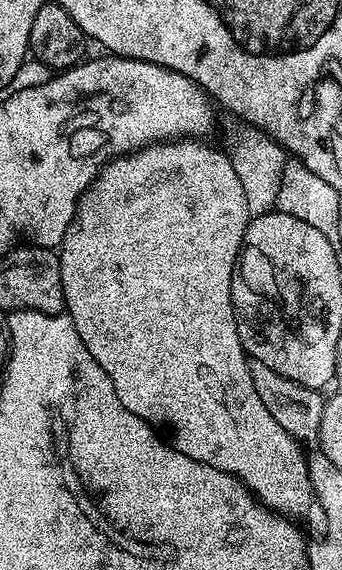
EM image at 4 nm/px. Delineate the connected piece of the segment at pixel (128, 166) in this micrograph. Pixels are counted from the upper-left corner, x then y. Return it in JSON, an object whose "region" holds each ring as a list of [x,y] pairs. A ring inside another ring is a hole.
{"region":[[[177,139],[171,143],[148,145],[135,153],[125,153],[123,157],[114,157],[100,171],[100,176],[89,185],[80,204],[76,206],[76,214],[64,236],[64,242],[58,246],[60,258],[60,278],[64,292],[64,307],[72,318],[74,327],[86,343],[86,351],[94,355],[98,367],[110,375],[110,383],[114,383],[114,391],[126,407],[138,419],[151,425],[163,440],[182,455],[194,459],[198,463],[206,463],[210,467],[218,467],[218,471],[226,471],[246,486],[249,493],[264,506],[280,516],[293,522],[305,521],[316,531],[323,530],[324,512],[316,502],[316,493],[310,483],[306,453],[303,453],[301,442],[282,431],[281,425],[273,419],[270,411],[258,396],[254,388],[254,379],[250,379],[250,360],[244,352],[244,344],[238,335],[236,308],[232,302],[232,278],[238,268],[238,258],[244,248],[244,236],[250,220],[246,207],[246,191],[242,191],[242,183],[238,180],[232,161],[227,152],[210,149],[196,139]]]}

